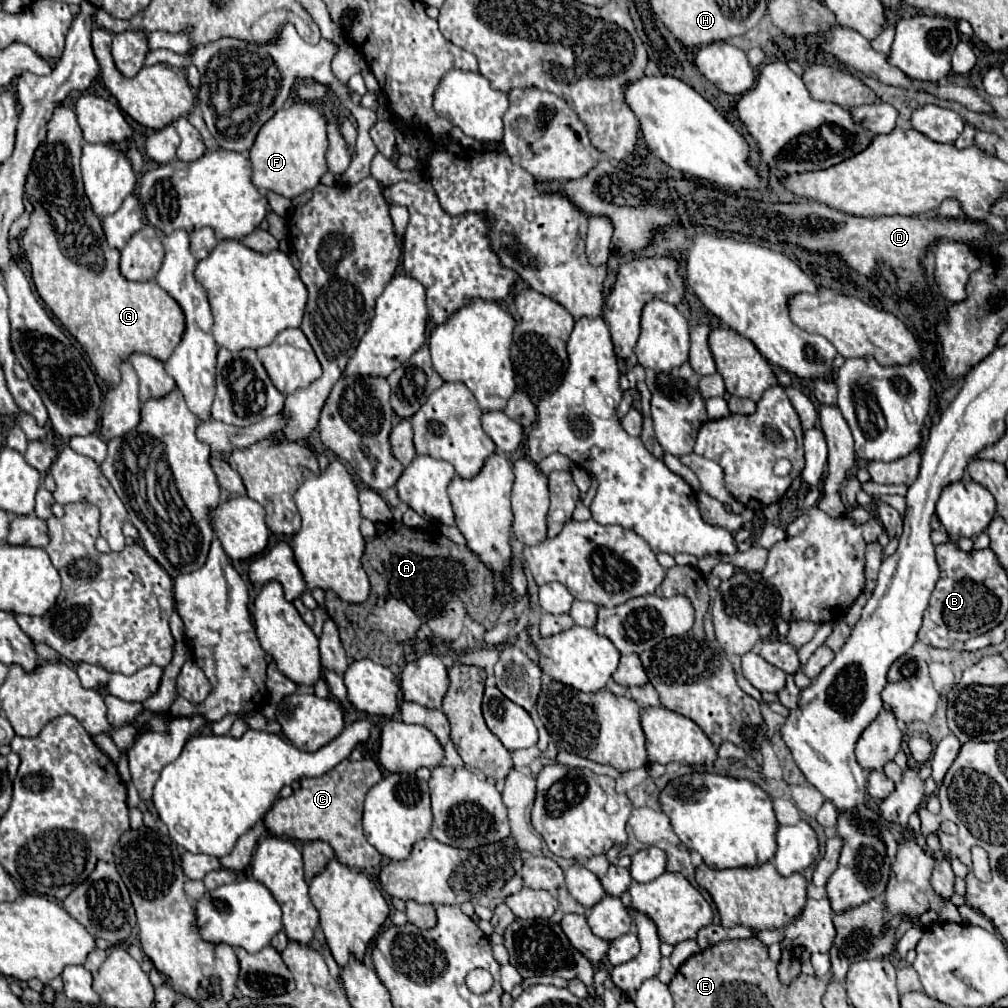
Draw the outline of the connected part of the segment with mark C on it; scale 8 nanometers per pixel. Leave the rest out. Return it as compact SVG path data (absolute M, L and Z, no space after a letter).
M374 759L362 761L342 761L332 771L316 779L302 779L302 787L294 791L288 799L278 799L274 807L266 813L264 823L268 833L294 839L294 841L314 841L322 839L332 845L336 857L350 865L352 869L376 867L382 855L366 841L362 831L362 807L368 789L372 789L384 777L380 765Z

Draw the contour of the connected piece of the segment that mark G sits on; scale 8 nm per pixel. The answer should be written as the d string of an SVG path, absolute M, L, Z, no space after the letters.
M58 107L48 125L48 135L34 153L32 171L26 177L24 193L34 205L30 213L30 225L22 235L22 249L30 261L34 285L46 307L60 319L60 323L74 335L74 339L86 349L96 374L106 383L116 385L120 381L120 361L132 353L146 353L160 361L166 361L176 349L184 333L184 317L180 305L152 281L134 283L122 277L118 269L120 251L108 247L102 221L92 211L92 205L84 193L80 175L80 153L82 153L82 133L78 133L78 123L74 111L68 107Z

